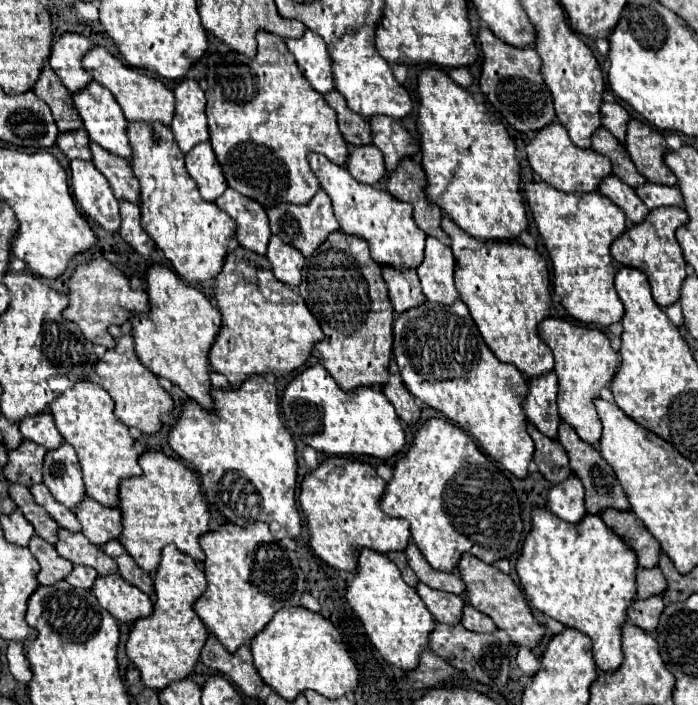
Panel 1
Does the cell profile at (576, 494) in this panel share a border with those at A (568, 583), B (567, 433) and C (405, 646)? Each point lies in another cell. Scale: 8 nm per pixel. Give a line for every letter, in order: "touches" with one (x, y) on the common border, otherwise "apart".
A: touches (563, 519)
B: touches (584, 491)
C: apart

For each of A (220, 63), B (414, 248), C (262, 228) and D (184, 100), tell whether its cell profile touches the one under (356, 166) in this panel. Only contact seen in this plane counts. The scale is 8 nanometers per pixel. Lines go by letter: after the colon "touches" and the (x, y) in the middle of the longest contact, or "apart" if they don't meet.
A: touches (348, 155)
B: touches (360, 181)
C: apart
D: apart

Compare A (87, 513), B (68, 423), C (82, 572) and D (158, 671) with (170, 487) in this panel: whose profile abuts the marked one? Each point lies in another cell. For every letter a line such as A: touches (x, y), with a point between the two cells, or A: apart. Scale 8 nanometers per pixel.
A: touches (122, 522)
B: touches (129, 477)
C: apart
D: touches (179, 551)

